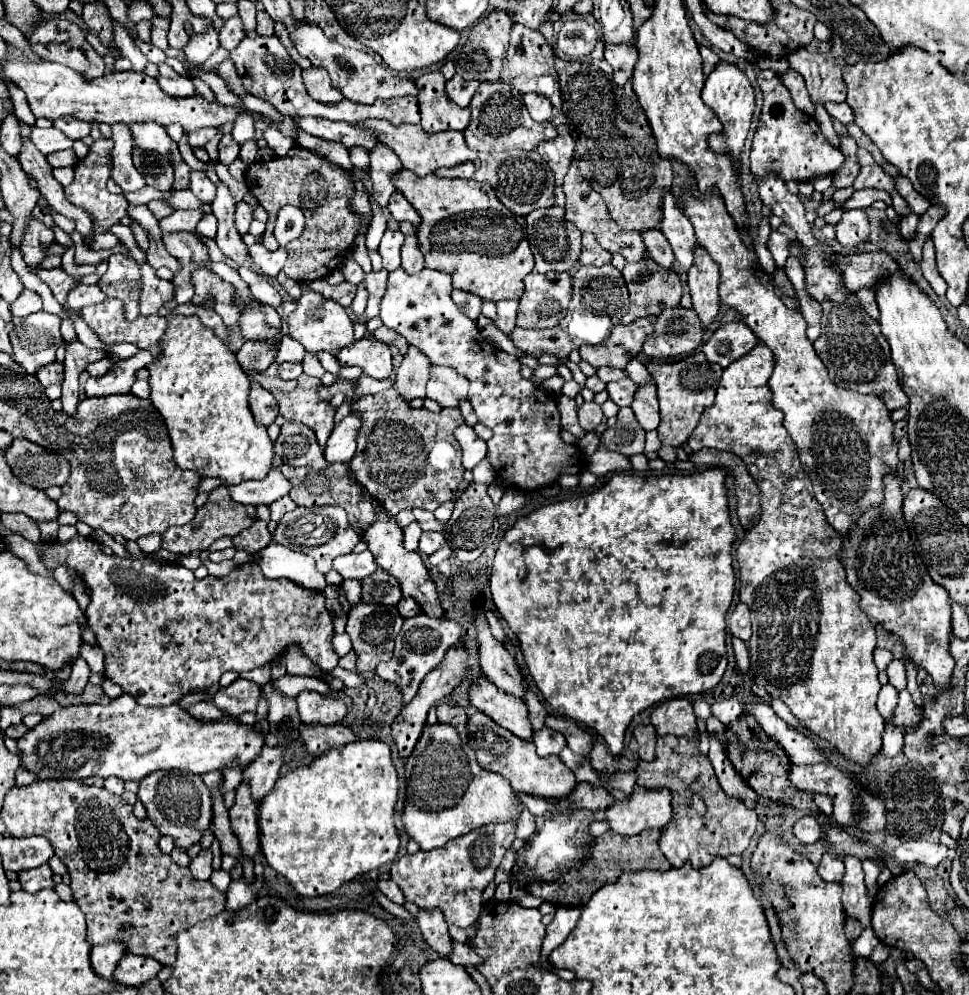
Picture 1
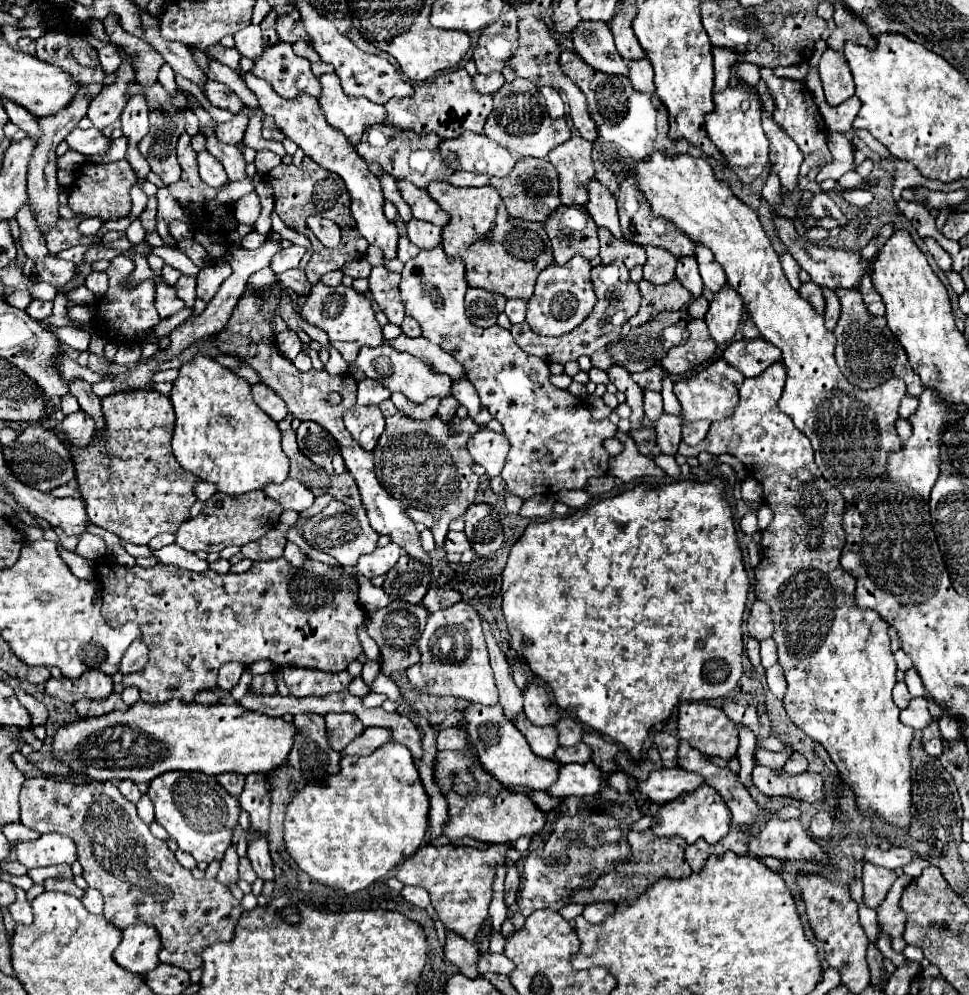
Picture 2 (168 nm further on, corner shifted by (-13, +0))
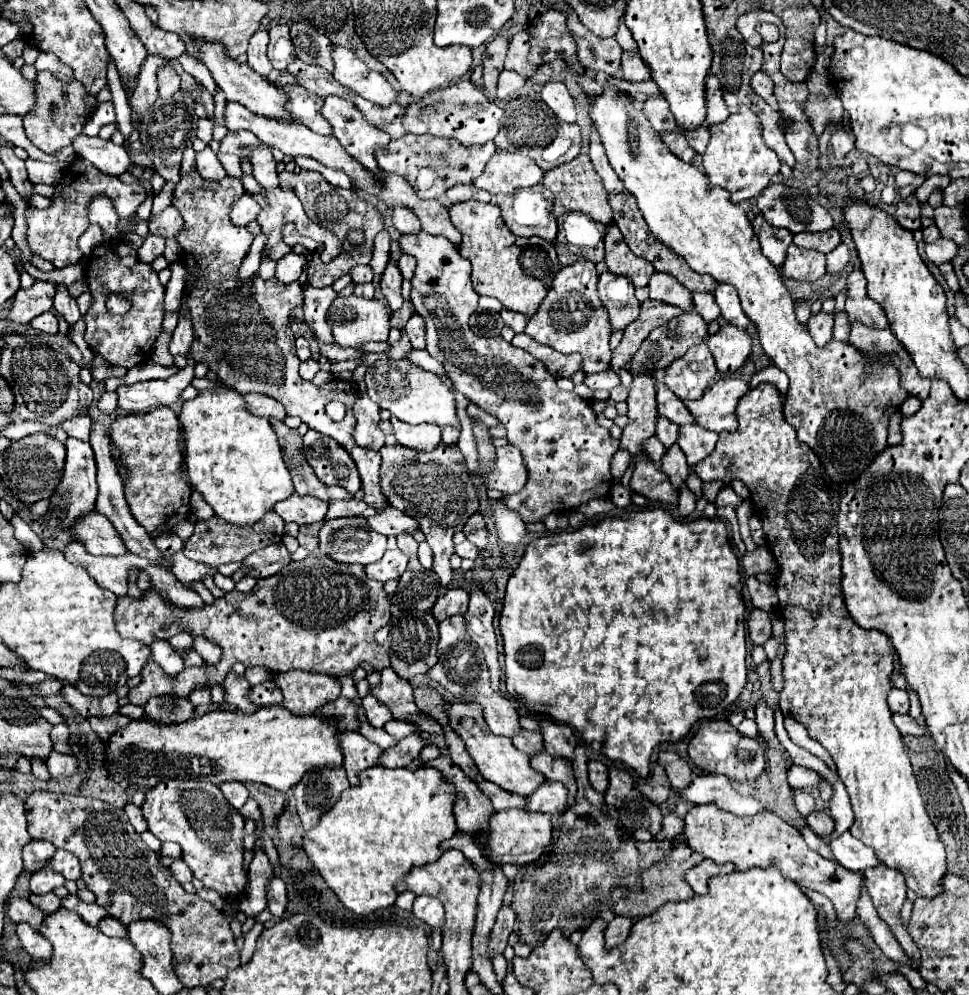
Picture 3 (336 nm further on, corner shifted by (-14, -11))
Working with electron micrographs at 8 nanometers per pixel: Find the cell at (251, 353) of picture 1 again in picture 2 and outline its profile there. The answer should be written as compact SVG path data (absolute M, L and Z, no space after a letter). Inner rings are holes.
M290 329L282 331L278 333L276 341L278 341L278 349L282 349L284 357L290 357L290 361L294 361L296 355L302 351L302 341L298 339L296 331L290 331Z

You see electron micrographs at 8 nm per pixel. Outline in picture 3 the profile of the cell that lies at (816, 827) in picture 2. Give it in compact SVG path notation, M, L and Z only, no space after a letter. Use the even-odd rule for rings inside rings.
M811 812L807 816L807 826L819 836L819 838L829 838L833 832L833 818L825 812Z

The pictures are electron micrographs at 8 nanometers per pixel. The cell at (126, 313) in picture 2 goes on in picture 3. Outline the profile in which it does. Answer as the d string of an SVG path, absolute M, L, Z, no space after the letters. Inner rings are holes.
M103 242L99 244L89 260L87 266L87 284L93 294L93 306L85 314L85 342L93 352L103 356L113 366L137 366L149 360L151 348L161 334L161 322L163 322L163 294L165 288L157 280L157 272L149 266L137 260L137 254L123 242ZM111 292L119 292L125 298L131 300L131 310L123 316L111 314L105 306L105 298ZM101 300L103 302L101 302Z

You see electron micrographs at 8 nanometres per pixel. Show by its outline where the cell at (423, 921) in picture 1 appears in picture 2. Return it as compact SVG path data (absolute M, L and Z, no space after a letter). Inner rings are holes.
M448 933L448 939L446 939L446 947L444 947L444 955L448 961L452 961L462 975L466 977L478 977L478 949L474 943L468 943L468 941L462 941L462 937L450 937Z

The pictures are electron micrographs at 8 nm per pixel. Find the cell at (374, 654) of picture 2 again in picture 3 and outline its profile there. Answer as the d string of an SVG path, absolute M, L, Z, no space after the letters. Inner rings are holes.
M383 668L379 670L379 674L381 674L381 684L377 688L371 688L369 692L377 696L393 712L393 718L413 722L419 730L429 732L429 734L443 734L441 726L431 716L423 714L417 708L413 700L415 698L413 688L409 686L407 680L395 676L391 668Z

